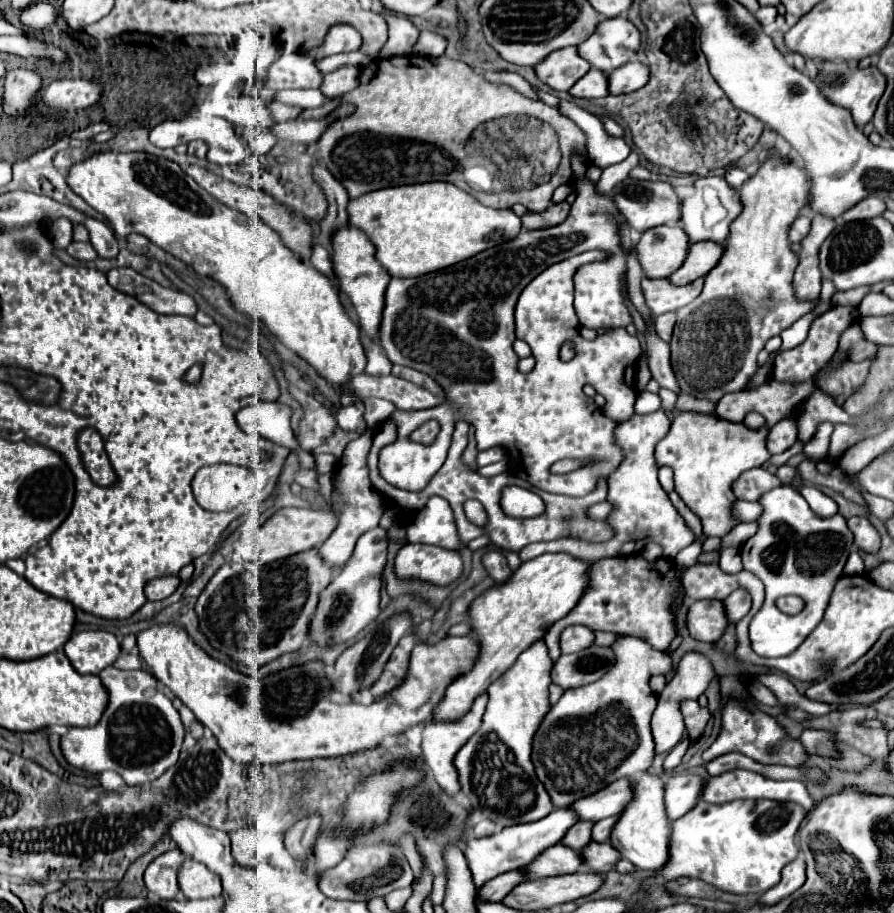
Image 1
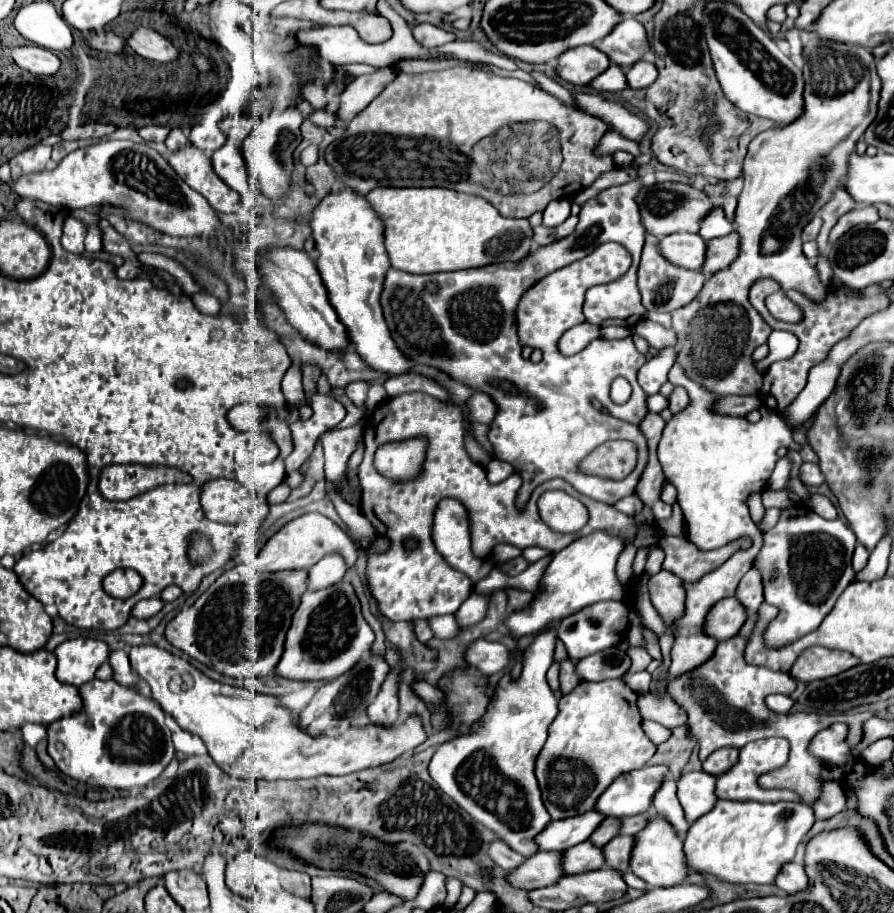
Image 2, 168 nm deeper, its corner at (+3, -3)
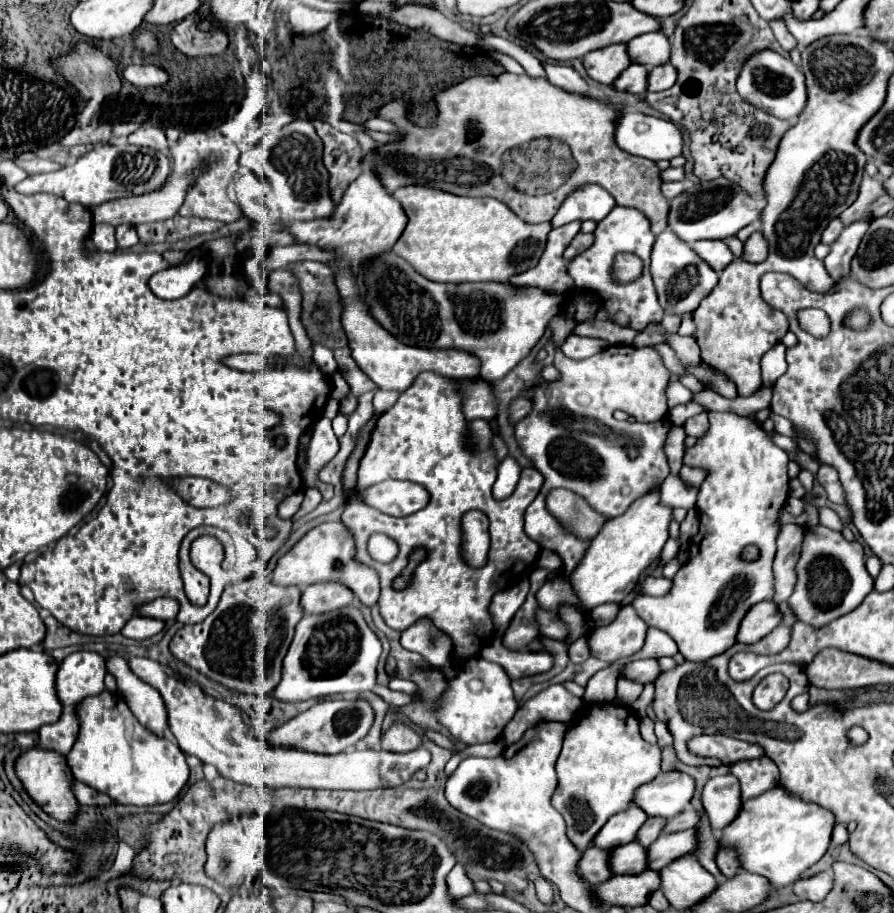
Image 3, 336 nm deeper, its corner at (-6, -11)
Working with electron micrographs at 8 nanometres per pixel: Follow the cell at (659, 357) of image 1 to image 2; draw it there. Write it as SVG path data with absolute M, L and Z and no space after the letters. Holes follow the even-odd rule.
M674 386L672 394L668 396L668 402L670 402L670 410L676 414L682 408L686 408L686 404L688 404L688 392L682 386Z

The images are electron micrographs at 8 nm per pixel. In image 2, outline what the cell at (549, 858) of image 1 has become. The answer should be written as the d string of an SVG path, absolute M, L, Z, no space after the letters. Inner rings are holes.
M582 842L562 852L562 868L566 868L566 874L582 874L598 870L602 866L604 866L602 848L596 848L590 842Z

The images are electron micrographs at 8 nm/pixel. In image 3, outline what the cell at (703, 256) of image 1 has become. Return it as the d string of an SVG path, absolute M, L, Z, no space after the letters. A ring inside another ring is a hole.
M755 232L745 242L743 260L747 260L747 262L763 262L767 258L767 252L769 252L769 248L767 248L767 240L765 240L763 232Z

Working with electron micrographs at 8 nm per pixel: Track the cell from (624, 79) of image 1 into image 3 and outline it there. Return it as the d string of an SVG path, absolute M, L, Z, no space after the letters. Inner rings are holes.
M661 64L655 66L649 72L649 92L659 92L659 90L667 90L675 84L677 80L677 68L673 64Z

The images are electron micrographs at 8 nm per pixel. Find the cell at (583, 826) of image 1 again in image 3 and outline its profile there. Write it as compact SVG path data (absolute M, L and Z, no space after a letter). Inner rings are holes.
M651 816L649 820L647 820L647 824L643 824L643 830L639 830L639 842L647 848L647 846L651 846L659 836L661 836L661 832L663 832L663 824L665 824L667 820L665 818L657 818L657 816Z

